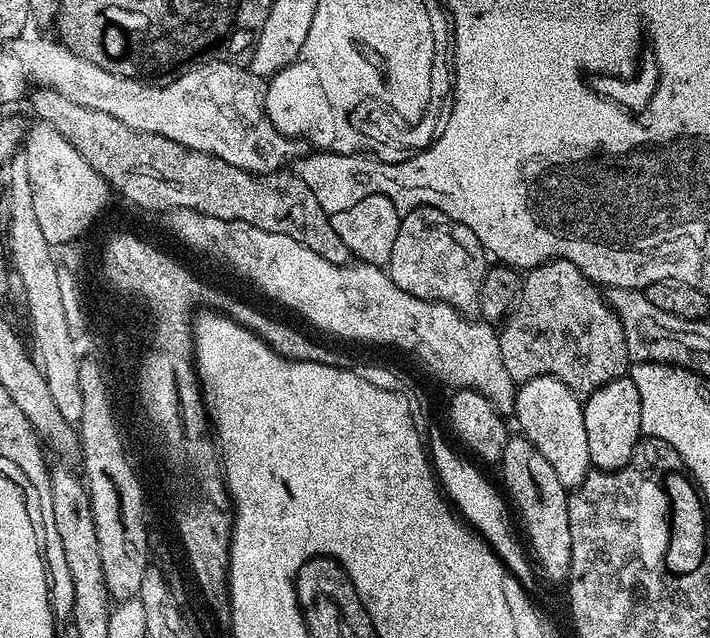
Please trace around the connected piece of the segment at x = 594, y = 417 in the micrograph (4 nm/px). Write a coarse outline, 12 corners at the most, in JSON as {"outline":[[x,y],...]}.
{"outline":[[631,375],[583,401],[592,468],[619,472],[641,443]]}

